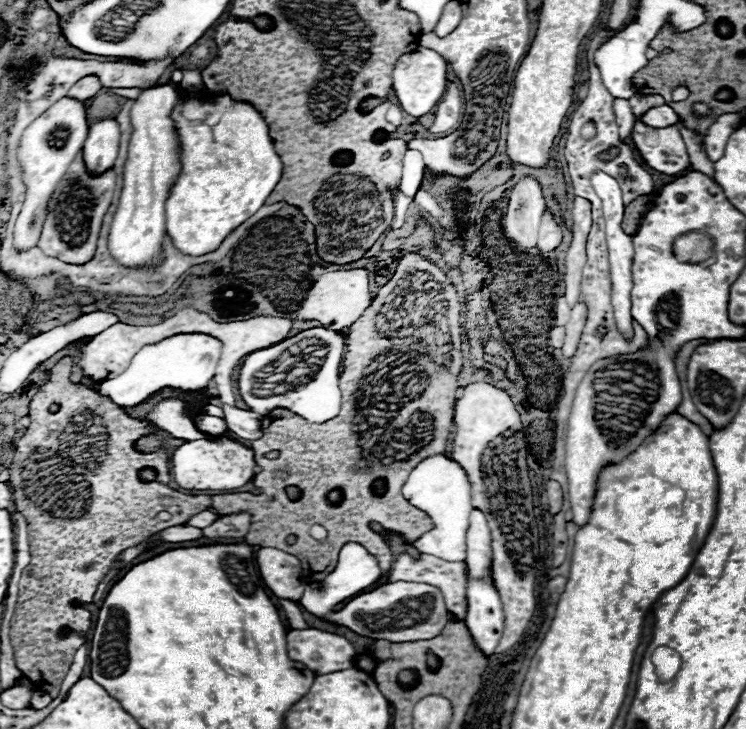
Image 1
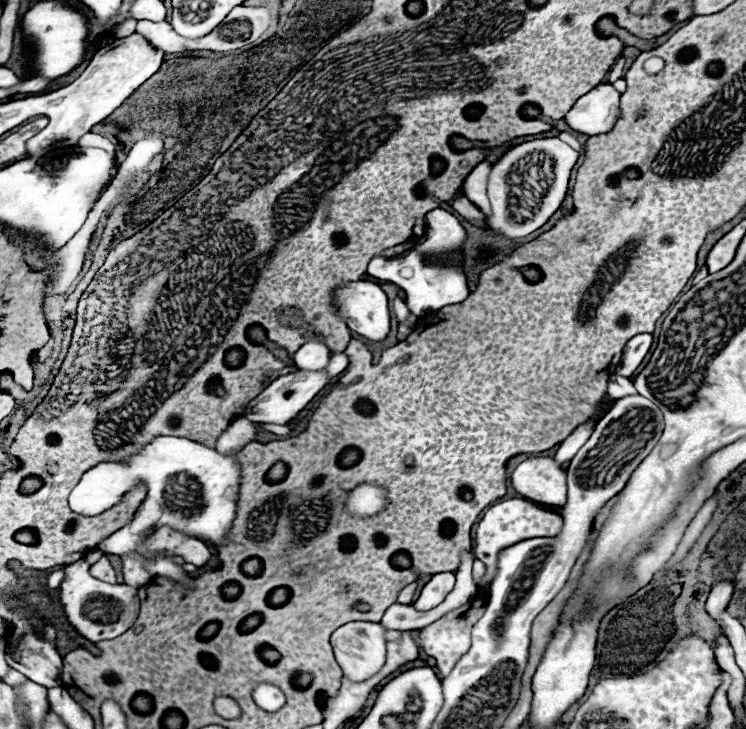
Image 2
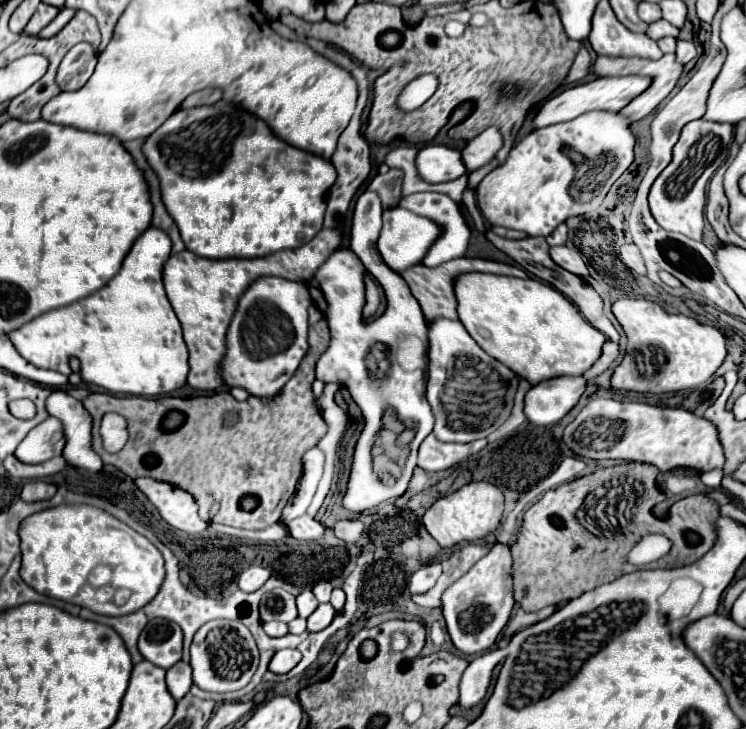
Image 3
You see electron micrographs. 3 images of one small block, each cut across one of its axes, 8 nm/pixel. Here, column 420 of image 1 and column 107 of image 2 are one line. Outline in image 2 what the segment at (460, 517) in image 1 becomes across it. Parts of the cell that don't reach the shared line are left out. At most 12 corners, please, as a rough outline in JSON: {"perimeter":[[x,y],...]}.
{"perimeter":[[158,436],[88,470],[72,512],[94,516],[142,482],[118,556],[160,526],[218,546],[236,518],[236,454]]}

